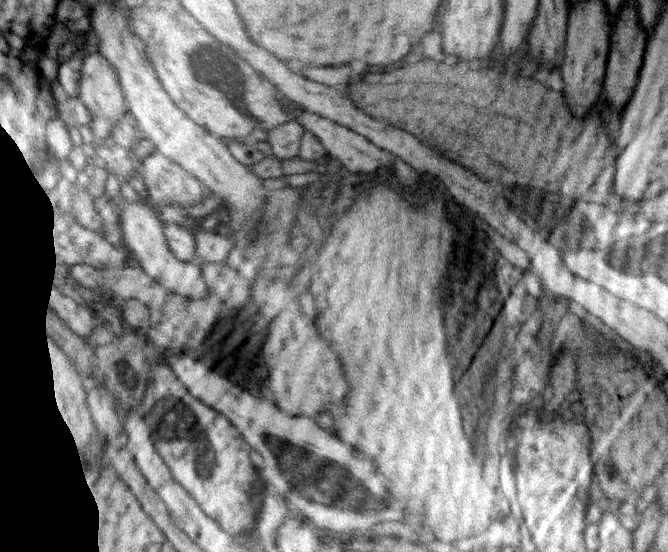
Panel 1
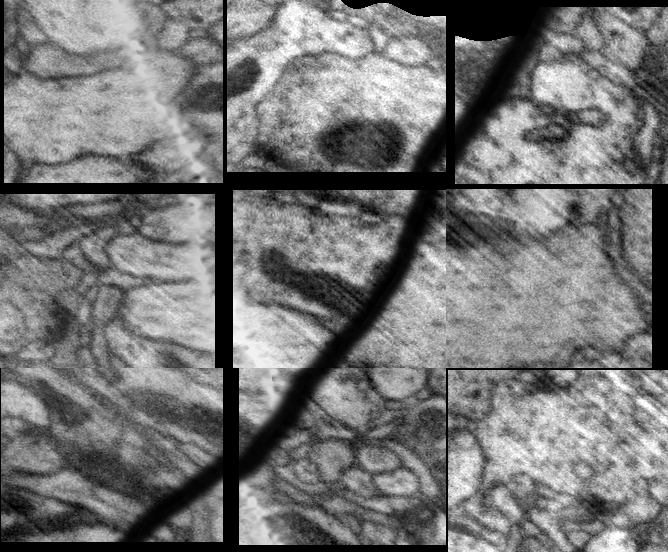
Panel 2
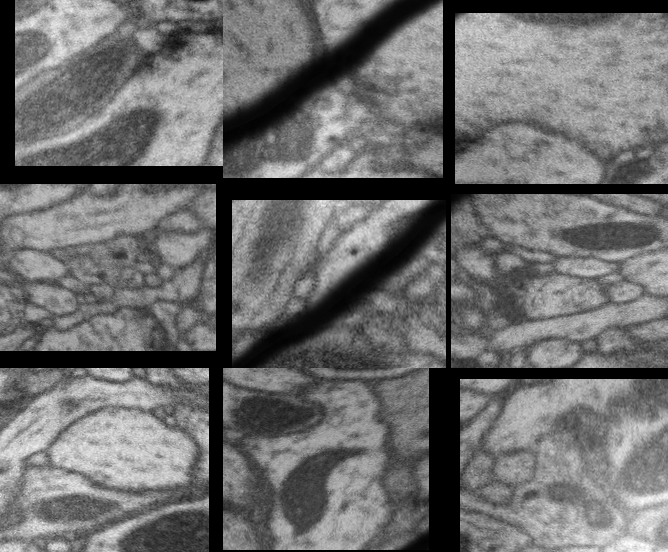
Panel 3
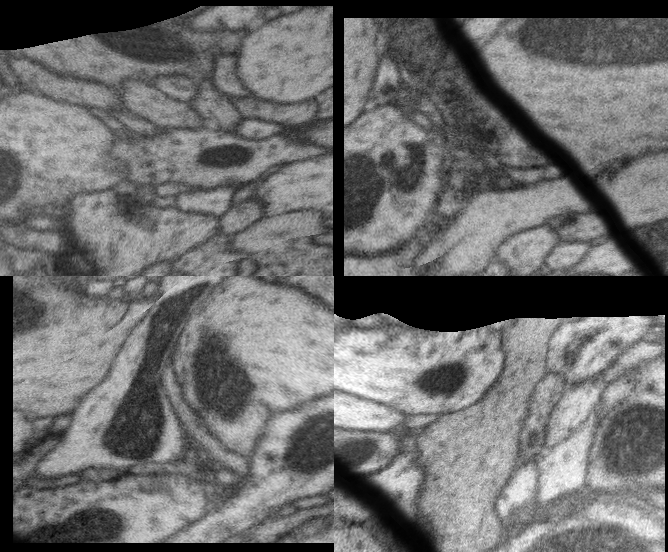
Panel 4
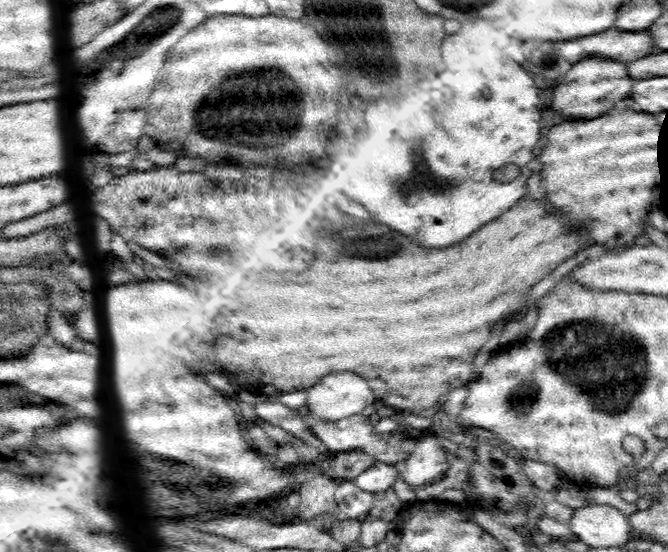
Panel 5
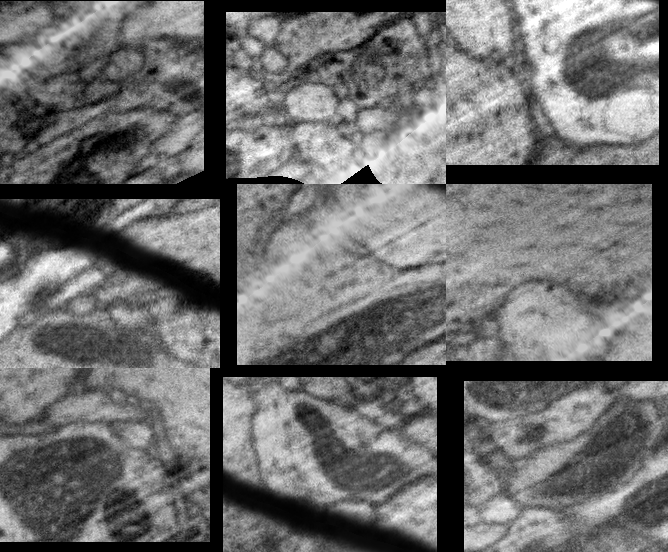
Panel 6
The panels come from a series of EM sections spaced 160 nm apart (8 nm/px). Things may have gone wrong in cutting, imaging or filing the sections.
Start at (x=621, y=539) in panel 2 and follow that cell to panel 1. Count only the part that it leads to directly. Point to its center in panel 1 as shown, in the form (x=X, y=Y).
(x=102, y=95)

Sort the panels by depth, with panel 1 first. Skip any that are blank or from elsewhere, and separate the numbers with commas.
1, 4, 3, 6, 5, 2

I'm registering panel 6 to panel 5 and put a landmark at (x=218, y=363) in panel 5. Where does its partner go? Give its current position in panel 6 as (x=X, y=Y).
(x=645, y=265)

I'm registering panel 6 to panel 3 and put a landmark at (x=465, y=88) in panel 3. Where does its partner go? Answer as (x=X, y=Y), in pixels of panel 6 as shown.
(x=494, y=256)

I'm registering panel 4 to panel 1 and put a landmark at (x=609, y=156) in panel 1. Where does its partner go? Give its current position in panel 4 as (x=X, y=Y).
(x=481, y=411)

